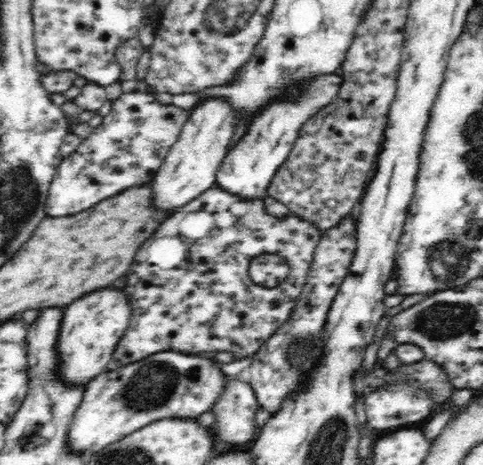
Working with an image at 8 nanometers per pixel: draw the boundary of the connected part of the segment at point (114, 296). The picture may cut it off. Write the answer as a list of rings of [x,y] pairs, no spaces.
[[[103,287],[77,298],[77,302],[64,309],[57,340],[57,355],[61,361],[58,372],[70,386],[85,386],[108,365],[117,343],[129,327],[132,314],[129,297],[123,288]]]

